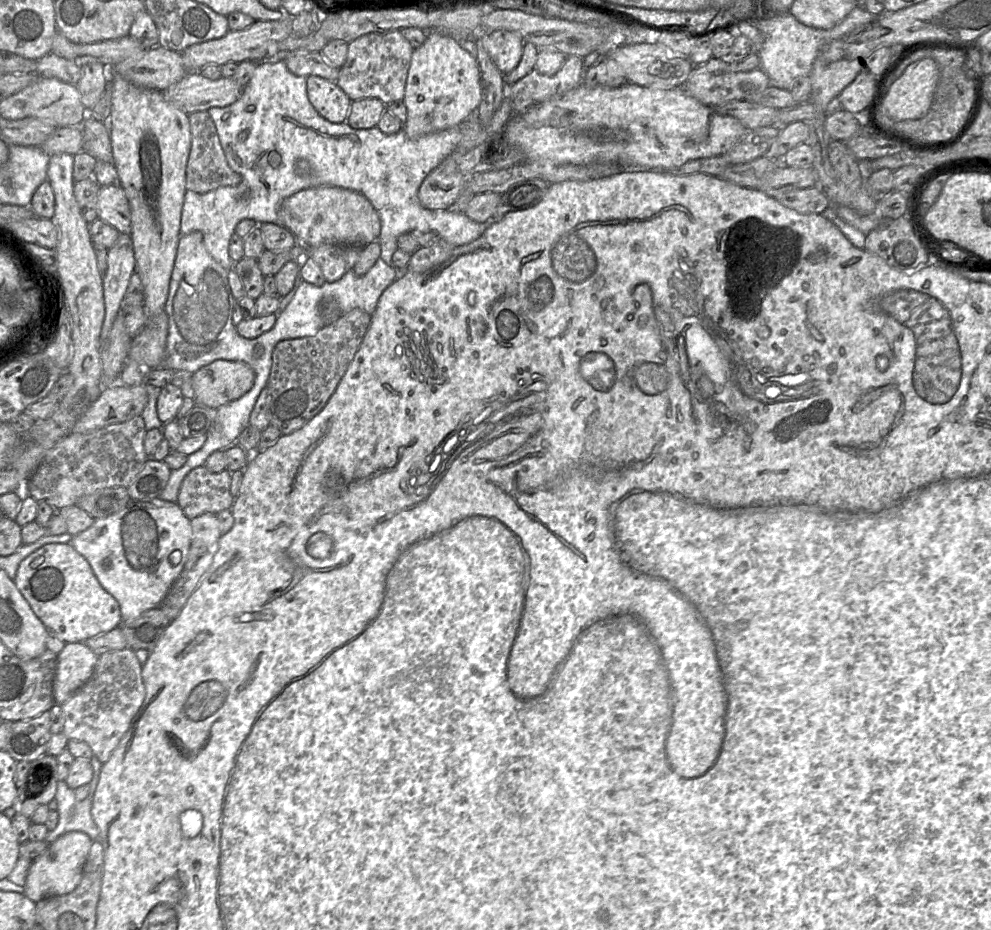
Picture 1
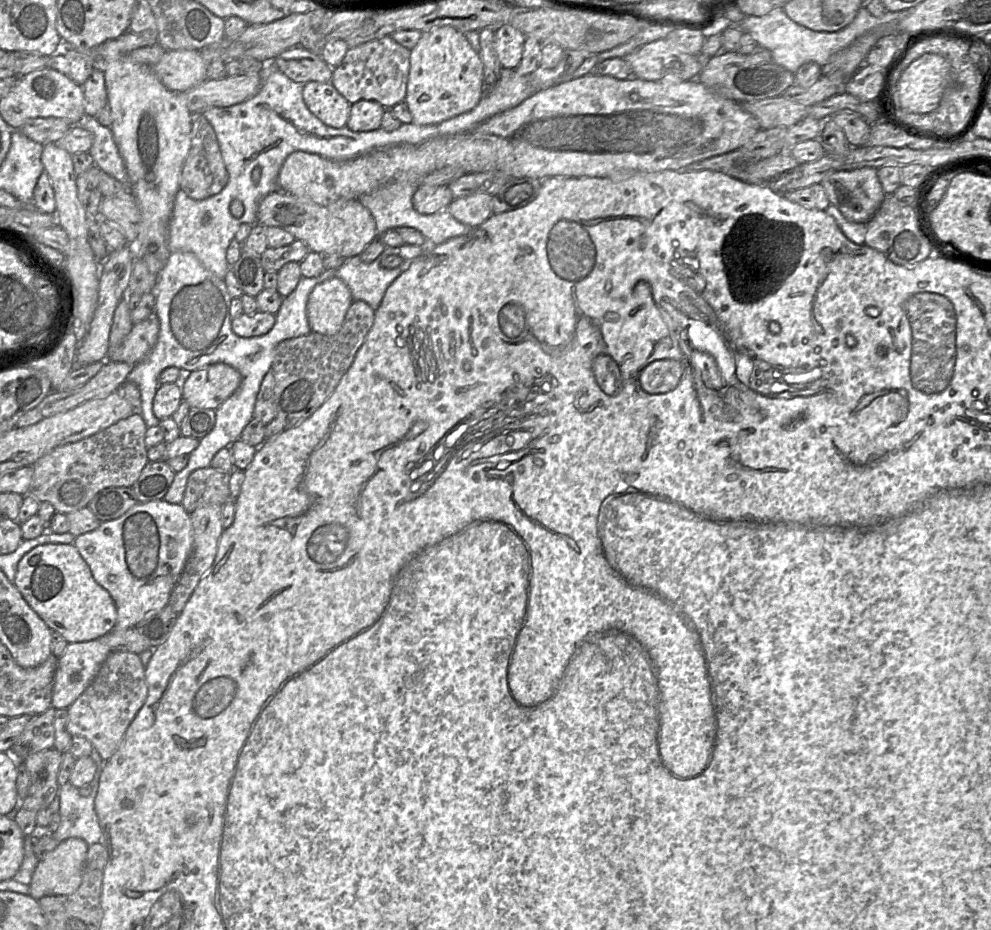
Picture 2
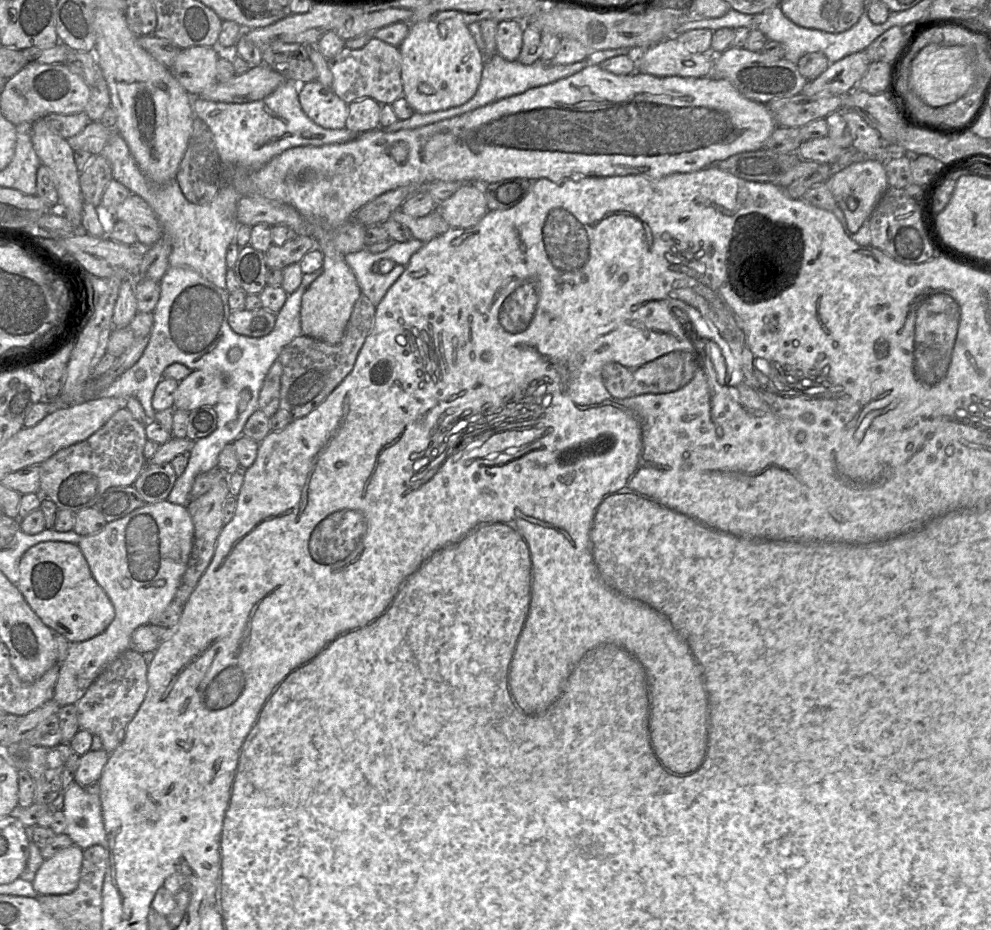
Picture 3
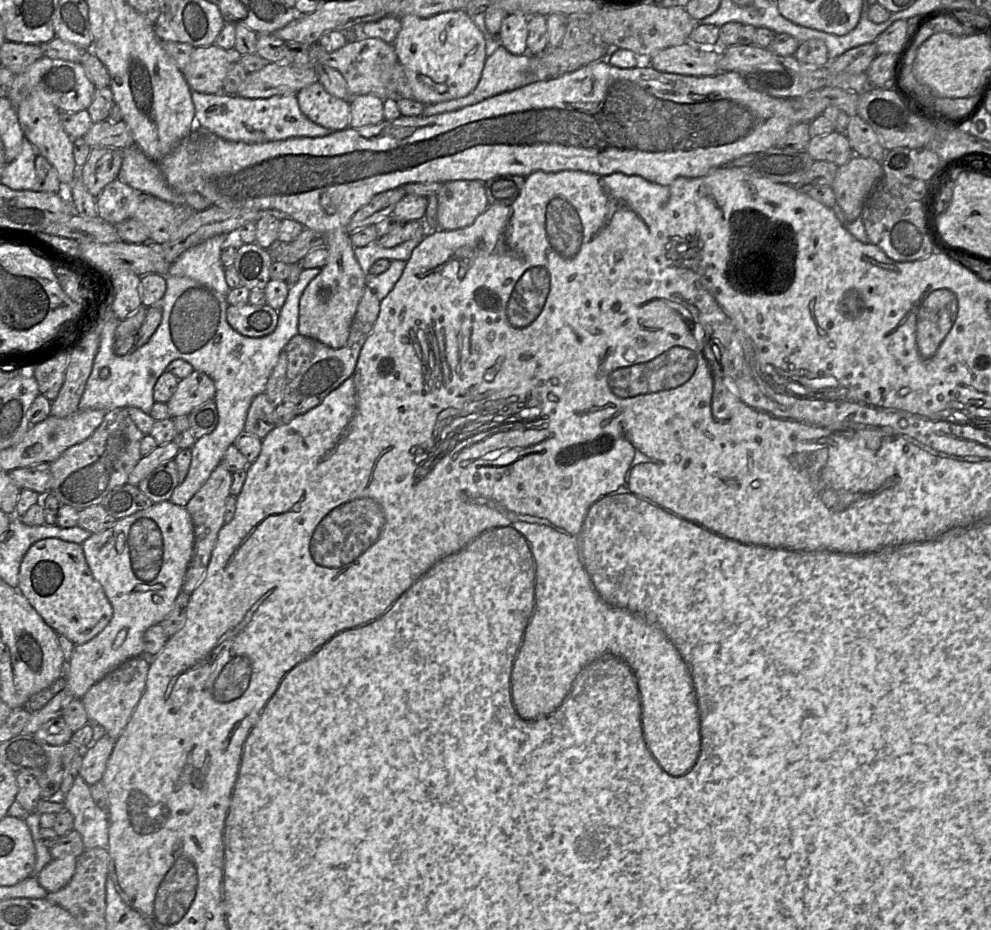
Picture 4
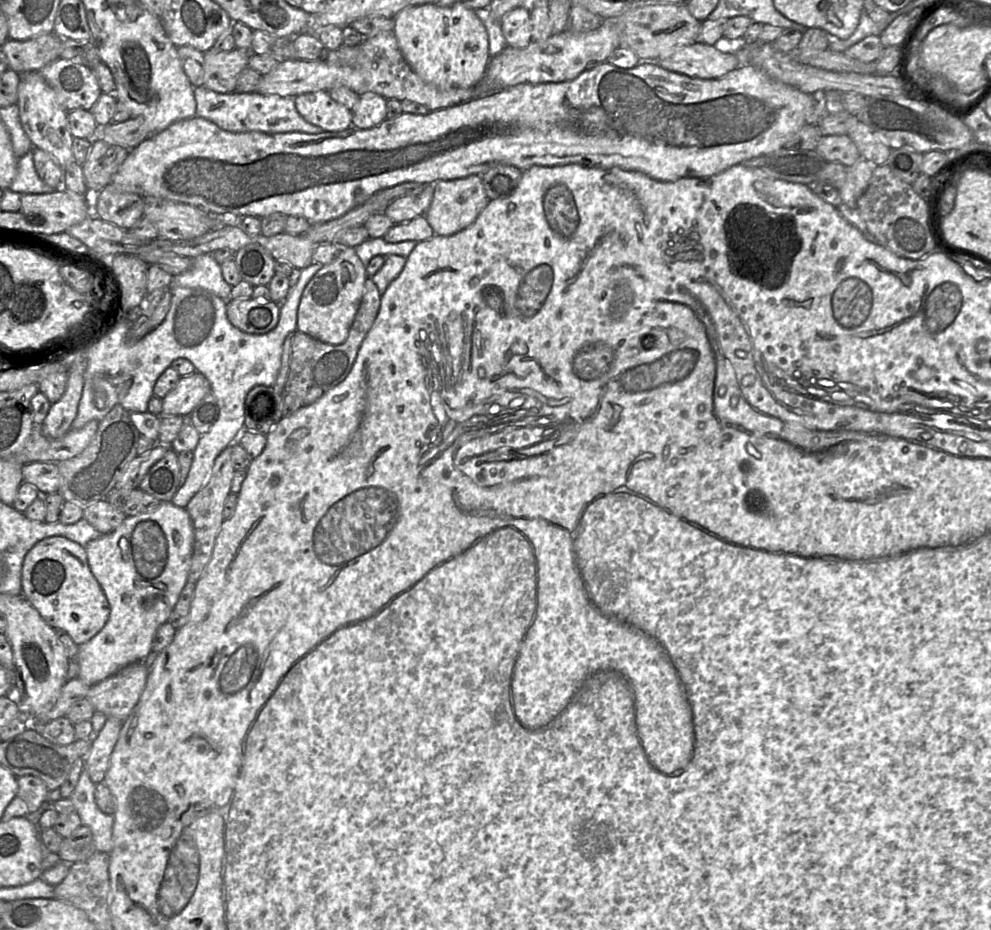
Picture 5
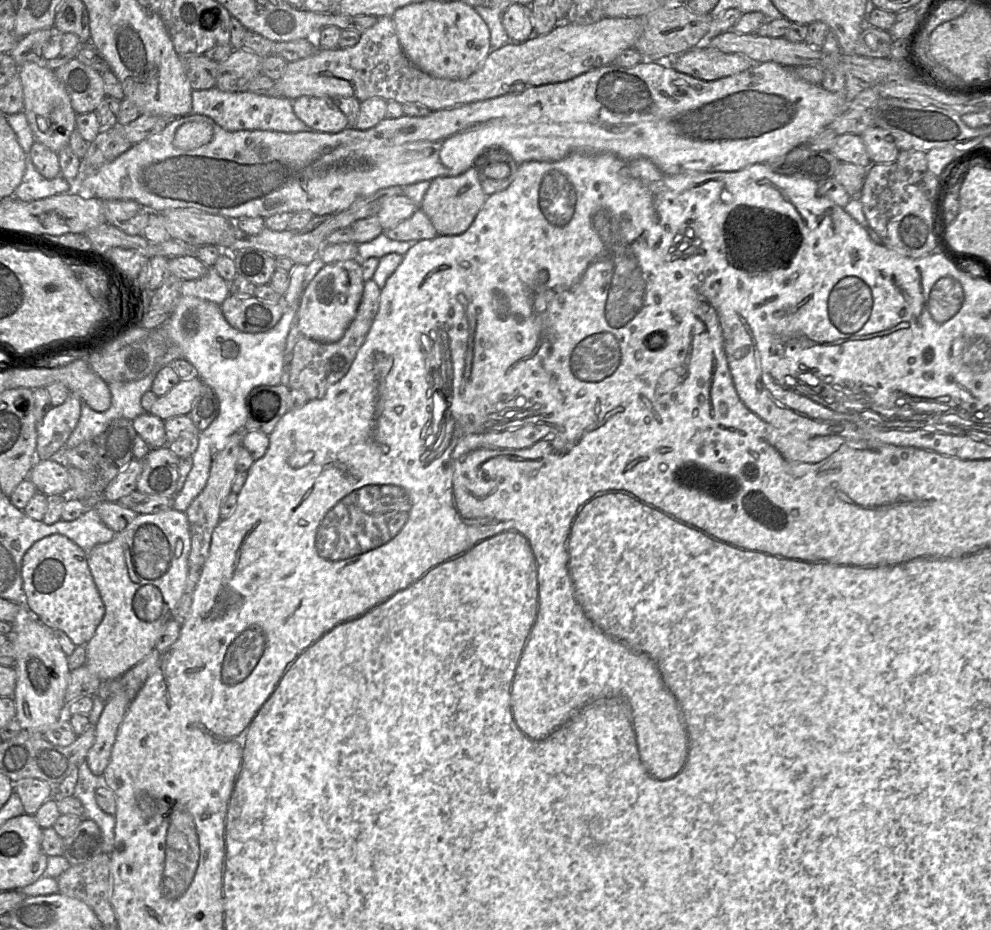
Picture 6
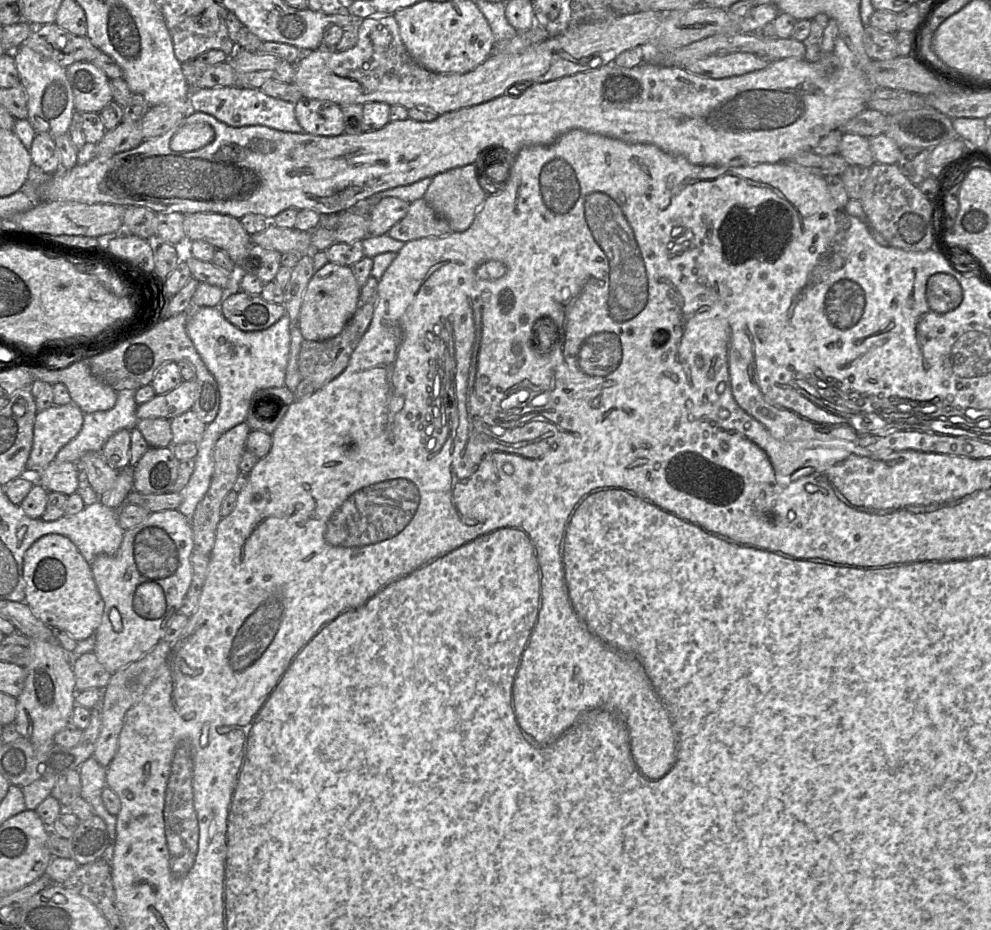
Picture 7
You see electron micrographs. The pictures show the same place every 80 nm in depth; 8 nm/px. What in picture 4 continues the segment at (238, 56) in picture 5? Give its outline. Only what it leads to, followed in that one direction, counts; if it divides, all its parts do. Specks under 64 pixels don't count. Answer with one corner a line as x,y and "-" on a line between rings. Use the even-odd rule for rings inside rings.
215,44
196,47
182,73
192,91
219,94
230,63
232,54

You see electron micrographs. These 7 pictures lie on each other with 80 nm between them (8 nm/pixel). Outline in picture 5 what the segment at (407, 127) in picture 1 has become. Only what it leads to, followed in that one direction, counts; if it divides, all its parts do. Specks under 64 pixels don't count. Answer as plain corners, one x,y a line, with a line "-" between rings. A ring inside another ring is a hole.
424,4
401,10
394,21
394,34
405,60
425,82
444,88
470,88
484,77
490,61
488,34
474,10
461,4
449,7

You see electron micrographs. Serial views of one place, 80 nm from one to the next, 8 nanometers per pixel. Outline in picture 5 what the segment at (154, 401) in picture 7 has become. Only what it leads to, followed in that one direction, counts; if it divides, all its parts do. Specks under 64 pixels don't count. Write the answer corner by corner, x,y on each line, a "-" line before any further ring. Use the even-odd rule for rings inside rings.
200,372
181,376
176,386
162,398
163,416
188,417
200,401
211,392
209,380

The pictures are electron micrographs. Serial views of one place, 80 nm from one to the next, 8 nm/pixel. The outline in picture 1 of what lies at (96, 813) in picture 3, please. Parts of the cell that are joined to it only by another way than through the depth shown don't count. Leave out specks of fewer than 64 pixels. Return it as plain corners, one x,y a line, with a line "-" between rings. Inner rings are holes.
93,755
90,762
93,767
93,777
89,783
89,794
84,800
77,800
74,790
72,790
65,781
58,781
55,799
58,804
57,812
59,814
59,822
57,827
46,836
44,840
46,843
51,844
62,835
71,831
80,831
87,834
92,841
98,840
99,828
92,817
92,803
100,779
102,763
95,755

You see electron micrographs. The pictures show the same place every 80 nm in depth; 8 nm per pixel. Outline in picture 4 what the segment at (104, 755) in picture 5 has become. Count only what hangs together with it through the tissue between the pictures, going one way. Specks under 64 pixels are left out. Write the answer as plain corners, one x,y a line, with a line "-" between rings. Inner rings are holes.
105,734
97,742
83,750
83,762
79,775
89,785
102,782
108,759
112,753
116,740

